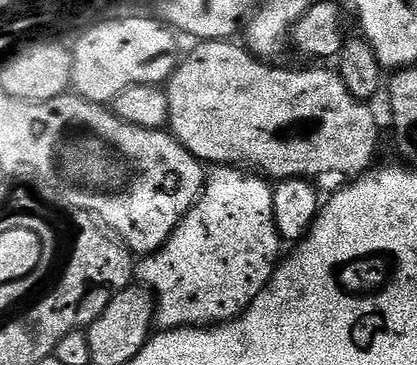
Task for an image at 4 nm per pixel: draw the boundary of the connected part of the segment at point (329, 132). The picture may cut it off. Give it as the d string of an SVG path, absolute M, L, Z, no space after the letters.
M205 40L195 46L197 48L185 60L183 57L177 63L176 71L167 81L166 91L170 102L167 127L170 129L171 135L176 137L176 141L186 150L190 150L190 154L194 154L197 160L208 166L247 166L276 182L301 176L303 180L312 181L317 189L328 194L351 184L373 167L372 159L376 156L376 143L380 140L380 128L376 125L376 116L368 109L369 105L365 101L350 94L346 82L342 82L339 71L332 69L331 72L328 66L308 66L312 68L300 68L297 72L292 68L271 68L268 65L271 63L257 58L247 47L239 48L232 40Z

